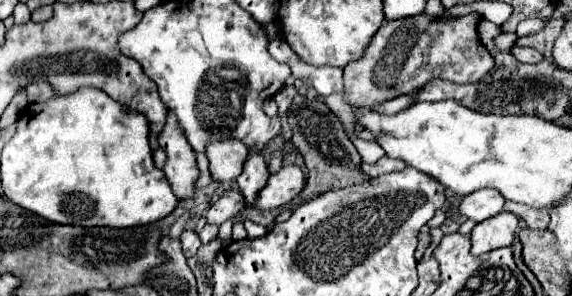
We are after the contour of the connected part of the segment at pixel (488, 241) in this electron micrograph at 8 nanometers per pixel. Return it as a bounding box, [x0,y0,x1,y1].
[470,212,518,254]

